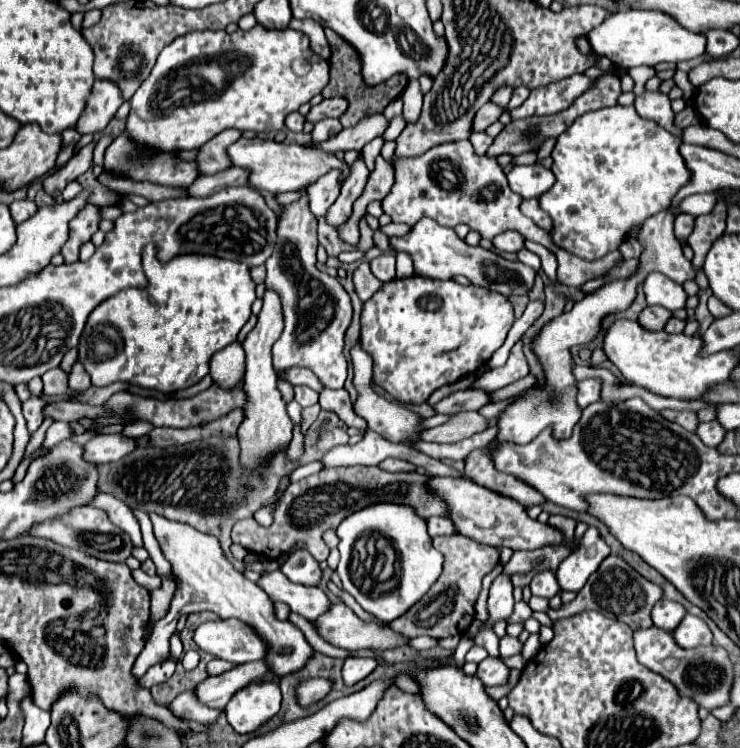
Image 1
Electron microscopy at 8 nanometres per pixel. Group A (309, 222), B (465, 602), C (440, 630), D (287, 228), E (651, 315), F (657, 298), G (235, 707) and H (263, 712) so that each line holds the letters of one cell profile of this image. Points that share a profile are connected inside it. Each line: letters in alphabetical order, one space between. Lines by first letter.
A D
B C
E
F
G H

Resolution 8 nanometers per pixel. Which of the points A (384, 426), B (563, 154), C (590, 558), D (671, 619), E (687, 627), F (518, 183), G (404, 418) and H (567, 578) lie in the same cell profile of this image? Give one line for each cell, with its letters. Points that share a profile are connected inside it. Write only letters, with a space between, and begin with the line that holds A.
A G
B
C H
D
E
F

